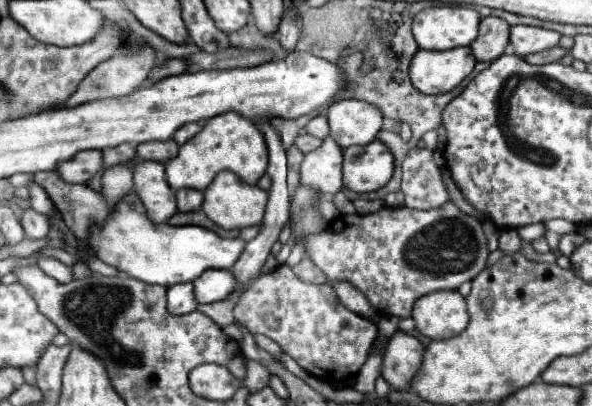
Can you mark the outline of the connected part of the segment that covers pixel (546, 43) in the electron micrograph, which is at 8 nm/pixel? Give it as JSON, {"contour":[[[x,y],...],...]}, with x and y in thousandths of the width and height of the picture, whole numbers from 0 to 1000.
{"contour":[[[890,62],[863,67],[863,111],[870,116],[870,131],[880,140],[931,121],[944,106],[944,96],[948,96],[944,81],[914,67],[890,67]]]}

